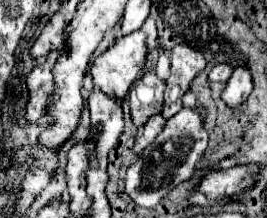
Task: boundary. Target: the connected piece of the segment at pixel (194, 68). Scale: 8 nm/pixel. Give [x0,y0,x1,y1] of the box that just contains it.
[162,46,206,120]

